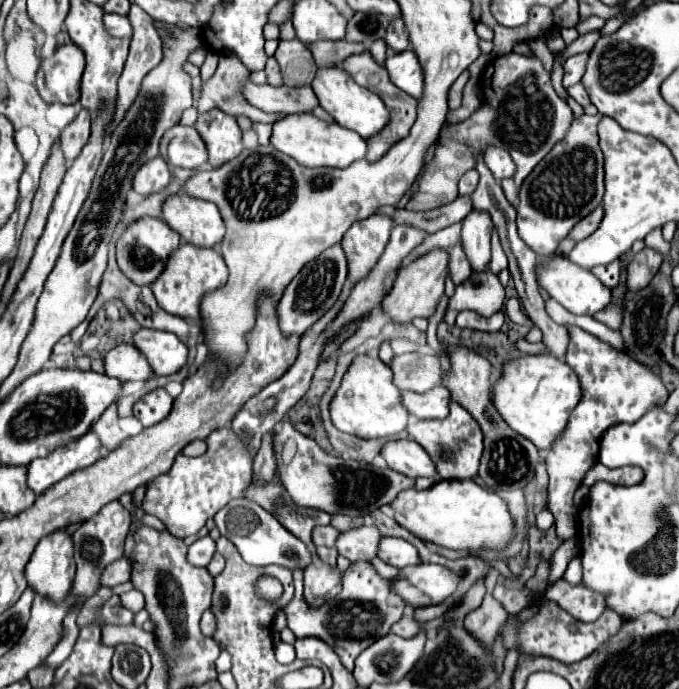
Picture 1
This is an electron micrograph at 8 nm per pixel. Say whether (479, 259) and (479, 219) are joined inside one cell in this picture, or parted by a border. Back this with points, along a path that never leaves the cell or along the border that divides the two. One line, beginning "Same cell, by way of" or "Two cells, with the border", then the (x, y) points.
Same cell, by way of (473, 249)

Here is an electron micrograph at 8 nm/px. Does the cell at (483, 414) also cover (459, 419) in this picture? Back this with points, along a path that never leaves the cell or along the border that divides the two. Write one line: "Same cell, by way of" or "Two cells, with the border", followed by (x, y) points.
Two cells, with the border (451, 401), (459, 402), (474, 417), (474, 420), (478, 422), (480, 428), (482, 429), (484, 449), (479, 467), (478, 480)

